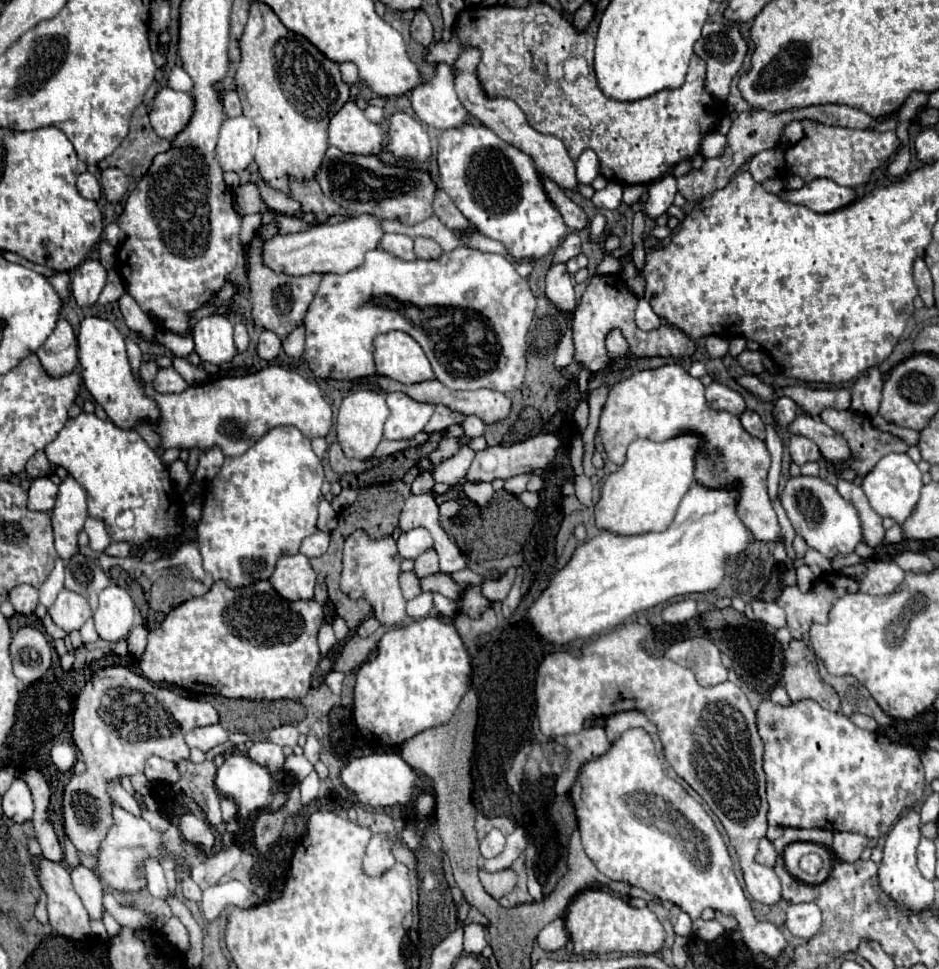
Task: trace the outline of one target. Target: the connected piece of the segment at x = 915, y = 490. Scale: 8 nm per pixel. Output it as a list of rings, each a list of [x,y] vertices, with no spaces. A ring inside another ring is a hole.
[[[889,453],[887,457],[883,457],[883,461],[879,461],[879,465],[875,465],[863,479],[863,491],[867,493],[871,507],[883,517],[893,517],[897,523],[903,523],[913,515],[921,497],[921,487],[921,471],[909,459],[909,455],[899,453]]]

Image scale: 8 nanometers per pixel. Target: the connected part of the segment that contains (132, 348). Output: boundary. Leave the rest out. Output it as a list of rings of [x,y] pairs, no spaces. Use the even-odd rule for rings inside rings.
[[[125,339],[125,343],[127,343],[127,355],[129,355],[129,361],[131,361],[131,367],[135,369],[135,377],[137,377],[137,369],[141,365],[141,349],[133,339]]]

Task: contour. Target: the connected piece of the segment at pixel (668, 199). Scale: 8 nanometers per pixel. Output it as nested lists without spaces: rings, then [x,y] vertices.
[[[665,175],[661,181],[647,185],[647,191],[649,191],[649,199],[645,203],[645,215],[647,217],[657,219],[673,205],[673,197],[677,193],[675,183],[677,181],[675,181],[673,175]]]

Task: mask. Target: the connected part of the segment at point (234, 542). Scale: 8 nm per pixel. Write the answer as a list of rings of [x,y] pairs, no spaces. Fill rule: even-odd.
[[[275,427],[259,439],[247,453],[227,457],[221,473],[205,489],[203,519],[197,527],[197,545],[203,557],[203,569],[213,581],[225,581],[231,589],[247,587],[257,581],[271,579],[275,565],[285,555],[299,553],[301,541],[317,531],[317,507],[321,503],[323,463],[313,453],[311,441],[297,427]]]

